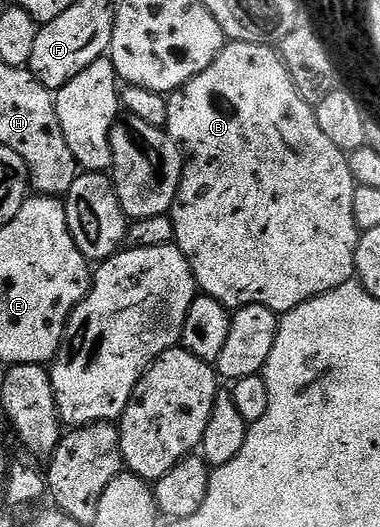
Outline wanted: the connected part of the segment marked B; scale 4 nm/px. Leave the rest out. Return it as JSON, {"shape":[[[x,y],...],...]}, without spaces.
{"shape":[[[230,41],[222,46],[220,55],[216,55],[207,69],[200,71],[200,75],[196,75],[175,93],[169,94],[166,106],[168,119],[164,128],[184,154],[178,194],[168,215],[174,220],[174,240],[178,249],[188,259],[194,272],[194,282],[205,296],[216,299],[231,311],[243,309],[245,305],[259,305],[281,315],[291,313],[300,307],[300,303],[324,295],[355,276],[354,264],[360,230],[356,215],[352,215],[352,195],[356,182],[350,171],[350,162],[347,154],[338,149],[336,143],[328,139],[328,135],[324,135],[315,106],[306,102],[300,91],[296,91],[292,75],[282,62],[282,54],[274,45]]]}

